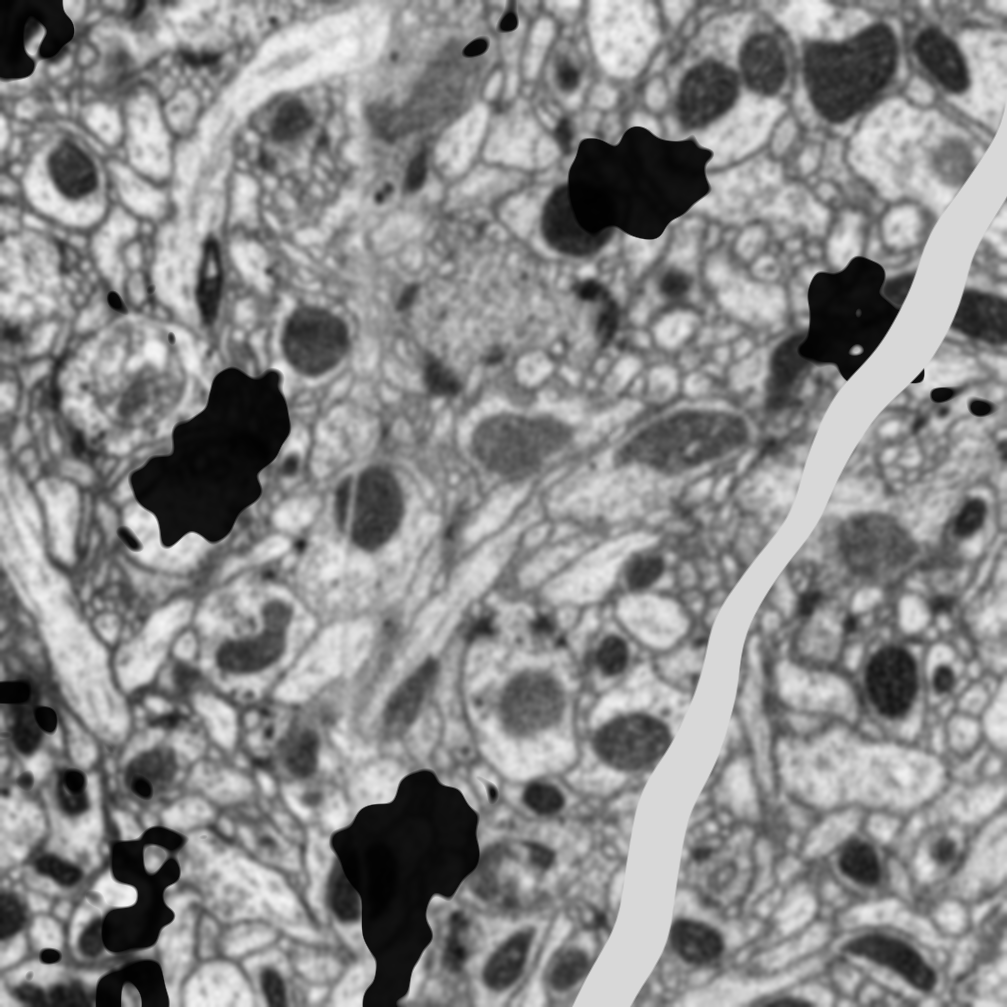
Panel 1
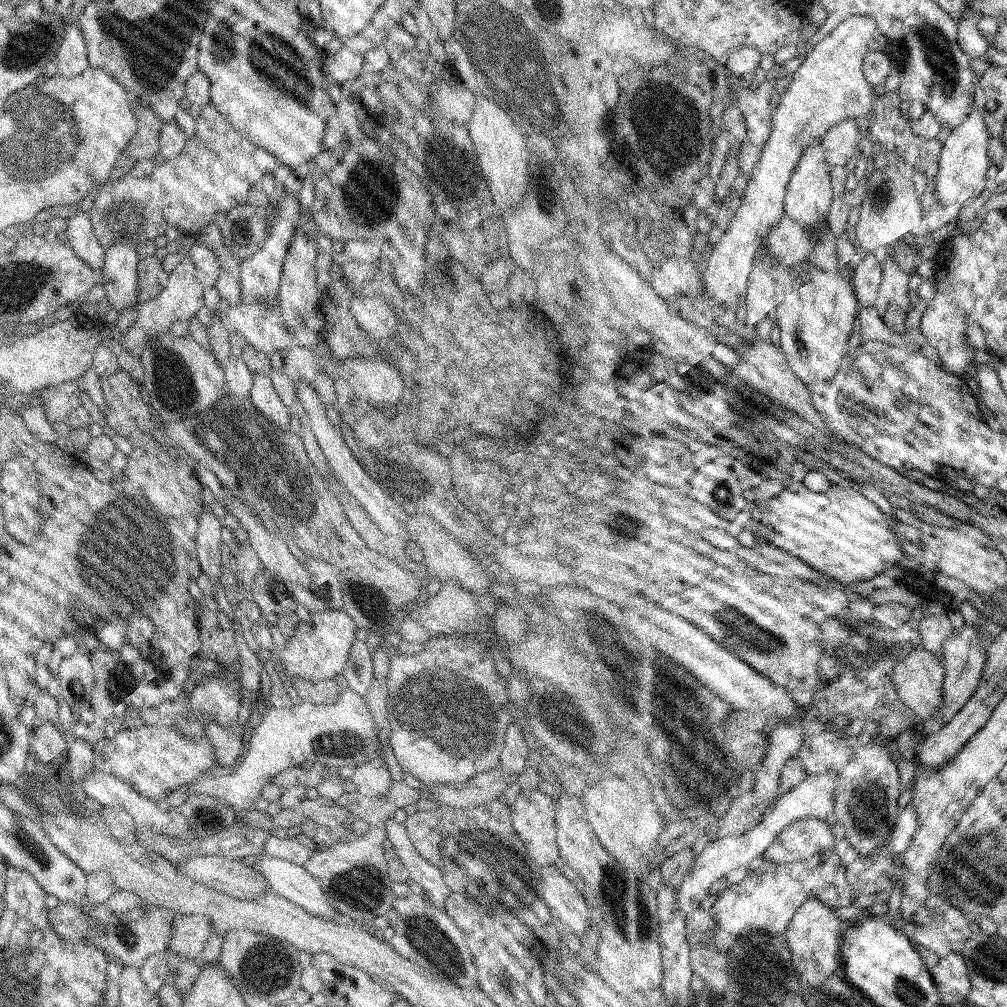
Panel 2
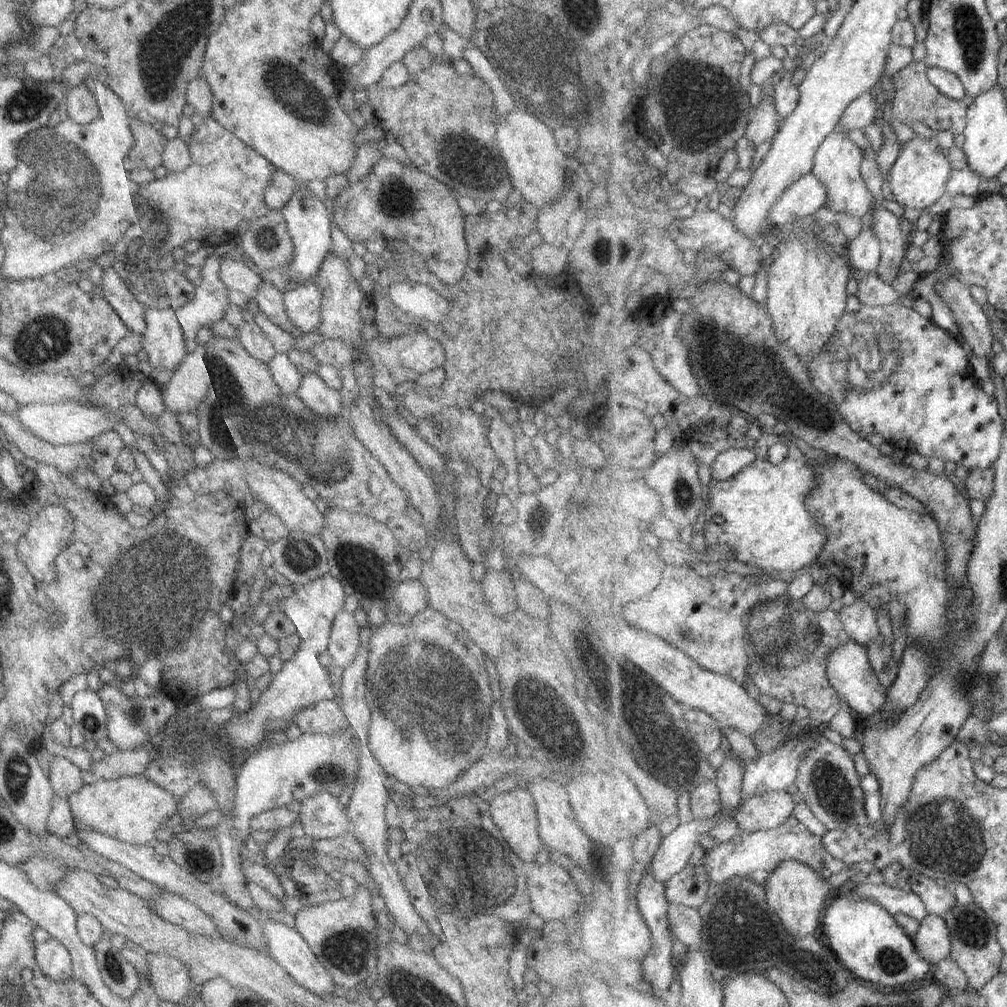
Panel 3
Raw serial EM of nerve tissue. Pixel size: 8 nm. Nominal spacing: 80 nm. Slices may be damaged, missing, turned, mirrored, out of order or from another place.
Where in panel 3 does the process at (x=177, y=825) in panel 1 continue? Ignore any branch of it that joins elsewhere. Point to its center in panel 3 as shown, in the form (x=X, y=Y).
(x=765, y=811)

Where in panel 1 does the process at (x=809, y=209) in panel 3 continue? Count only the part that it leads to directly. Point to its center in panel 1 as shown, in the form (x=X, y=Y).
(x=144, y=200)

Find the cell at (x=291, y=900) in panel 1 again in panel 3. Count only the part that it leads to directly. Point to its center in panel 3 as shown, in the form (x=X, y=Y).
(x=754, y=855)

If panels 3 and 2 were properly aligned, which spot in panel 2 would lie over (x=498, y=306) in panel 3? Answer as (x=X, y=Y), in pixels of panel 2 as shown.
(x=462, y=339)

